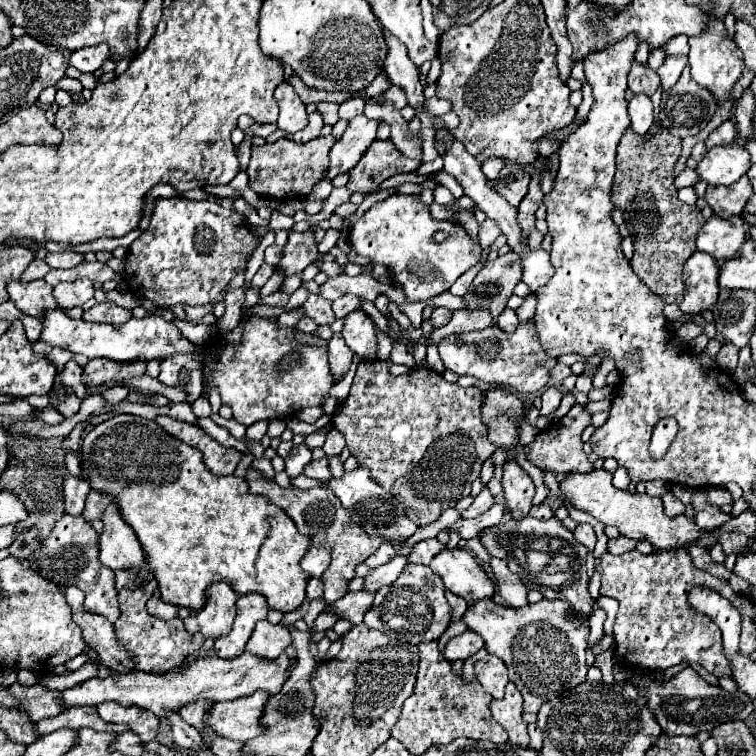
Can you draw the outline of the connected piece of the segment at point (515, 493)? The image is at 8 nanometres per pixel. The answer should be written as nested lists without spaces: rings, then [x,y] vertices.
[[[511,460],[503,468],[501,486],[503,486],[505,508],[509,510],[511,520],[523,520],[531,510],[531,500],[535,494],[533,480],[523,468],[519,468],[515,460]]]

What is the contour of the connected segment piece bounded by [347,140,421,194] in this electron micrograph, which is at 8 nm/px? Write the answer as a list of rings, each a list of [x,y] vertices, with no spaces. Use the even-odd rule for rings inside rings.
[[[375,140],[369,150],[363,154],[363,158],[357,162],[357,166],[349,172],[347,188],[351,192],[371,194],[377,190],[377,186],[395,176],[405,172],[415,172],[421,166],[421,162],[405,158],[391,140]]]

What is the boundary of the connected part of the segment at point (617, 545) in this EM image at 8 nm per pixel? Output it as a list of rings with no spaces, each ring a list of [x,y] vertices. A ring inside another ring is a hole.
[[[619,534],[617,538],[609,538],[609,542],[607,542],[607,552],[617,556],[617,554],[625,554],[625,552],[635,550],[635,546],[637,546],[637,540]]]

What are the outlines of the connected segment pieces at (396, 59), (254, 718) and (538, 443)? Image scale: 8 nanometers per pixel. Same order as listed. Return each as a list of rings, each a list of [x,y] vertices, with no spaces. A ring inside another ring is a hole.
[[[383,30],[385,34],[385,42],[387,42],[387,58],[385,58],[385,72],[391,80],[391,84],[403,88],[407,92],[407,100],[409,106],[421,106],[425,104],[425,96],[423,96],[423,84],[419,82],[419,68],[409,60],[407,50],[401,42],[397,42],[397,38],[393,34],[389,34],[389,30]]]
[[[257,690],[257,694],[251,694],[249,698],[217,702],[207,714],[207,726],[225,738],[247,742],[265,732],[265,726],[261,726],[259,720],[267,700],[269,694]]]
[[[575,404],[565,418],[555,422],[551,428],[543,430],[535,442],[529,446],[527,460],[539,468],[549,468],[551,472],[587,472],[593,470],[593,464],[587,460],[587,454],[583,452],[583,442],[581,442],[581,432],[591,424],[591,414]]]

